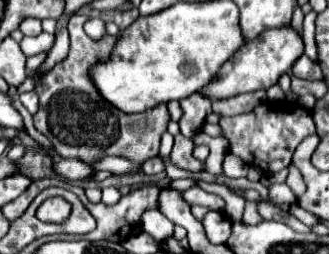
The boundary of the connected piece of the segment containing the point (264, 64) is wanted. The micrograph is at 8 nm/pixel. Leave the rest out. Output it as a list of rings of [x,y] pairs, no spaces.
[[[290,25],[268,29],[262,35],[258,35],[254,41],[248,41],[246,47],[238,49],[234,59],[230,59],[230,63],[226,63],[226,67],[222,67],[222,71],[218,73],[218,79],[214,79],[214,83],[210,83],[210,87],[206,87],[202,91],[206,91],[212,99],[224,99],[224,97],[240,95],[240,93],[268,89],[278,83],[280,75],[284,75],[286,71],[292,69],[294,61],[302,53],[304,53],[302,35],[298,31],[294,31]]]

